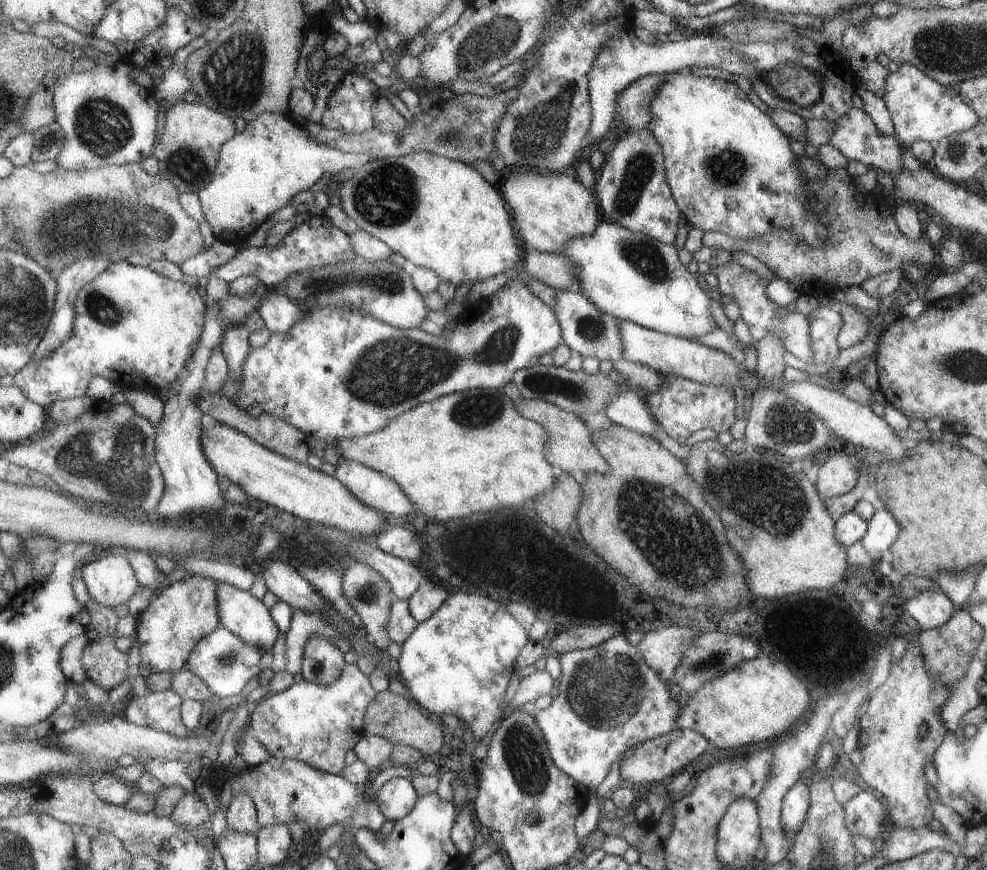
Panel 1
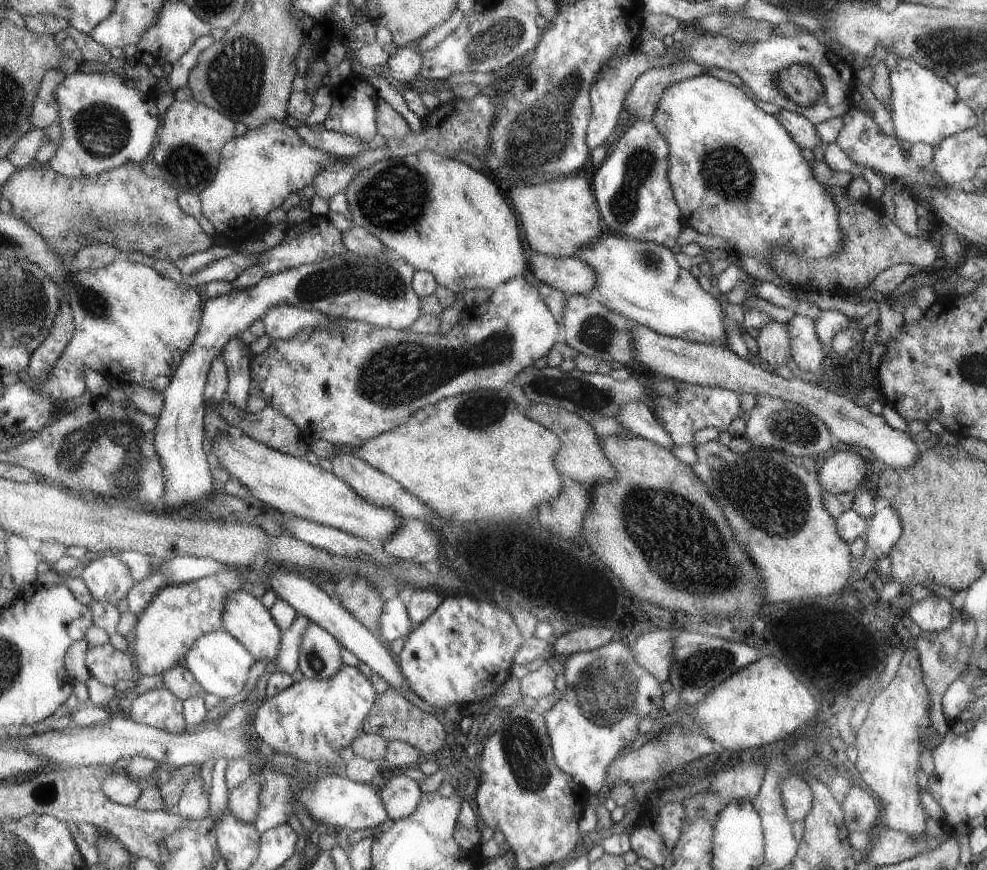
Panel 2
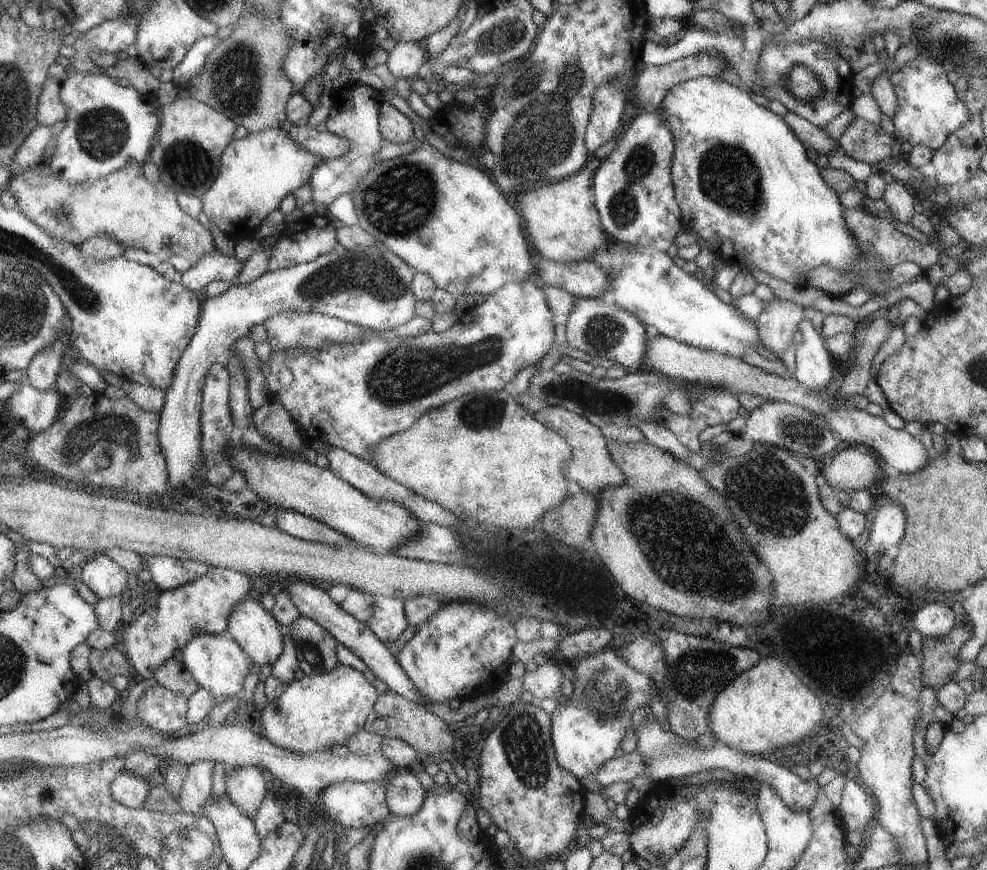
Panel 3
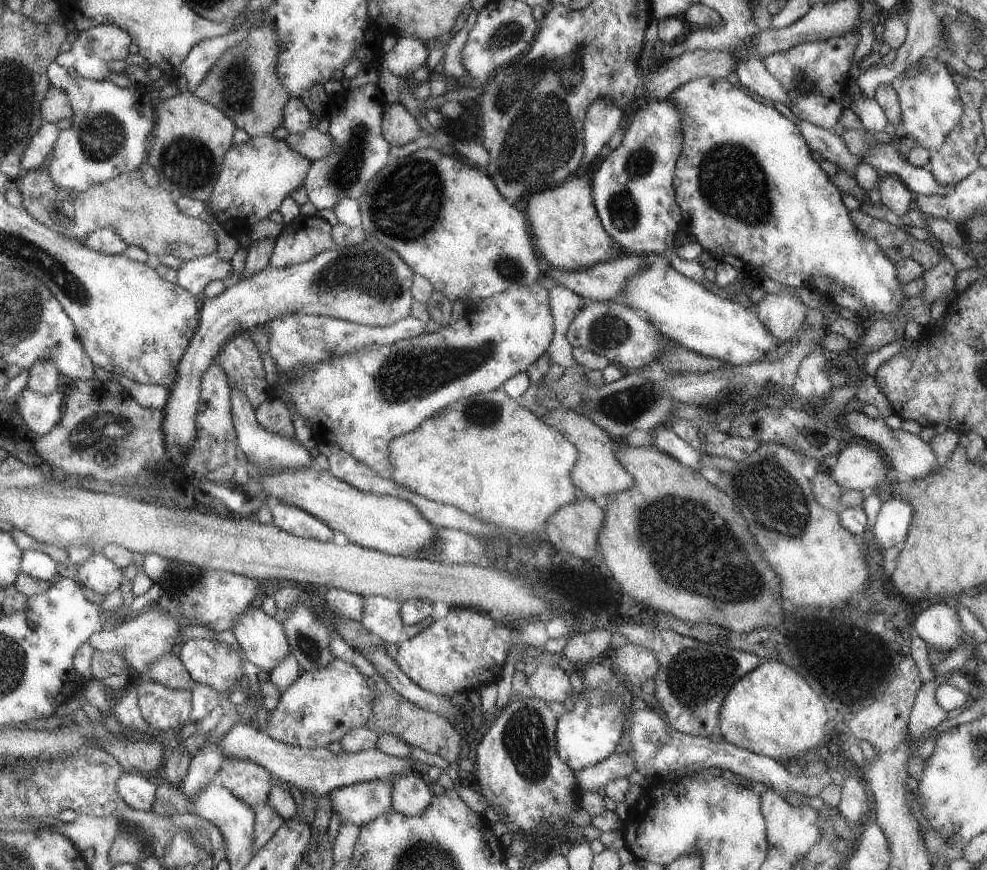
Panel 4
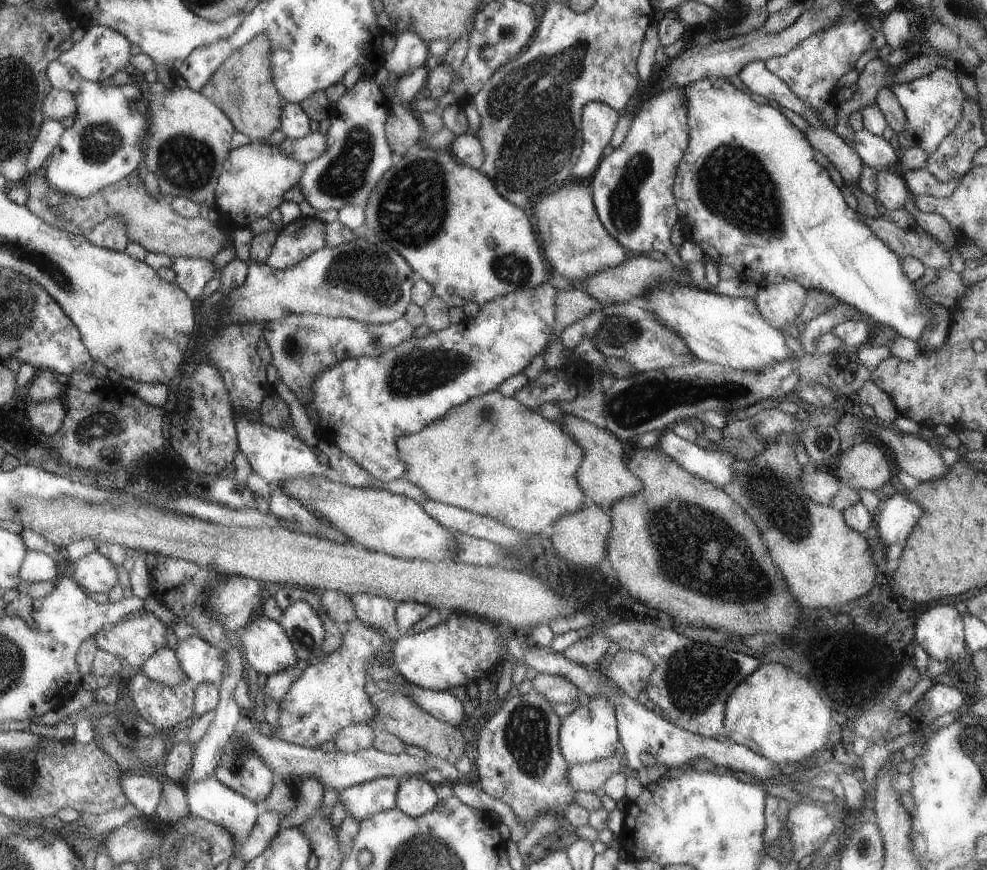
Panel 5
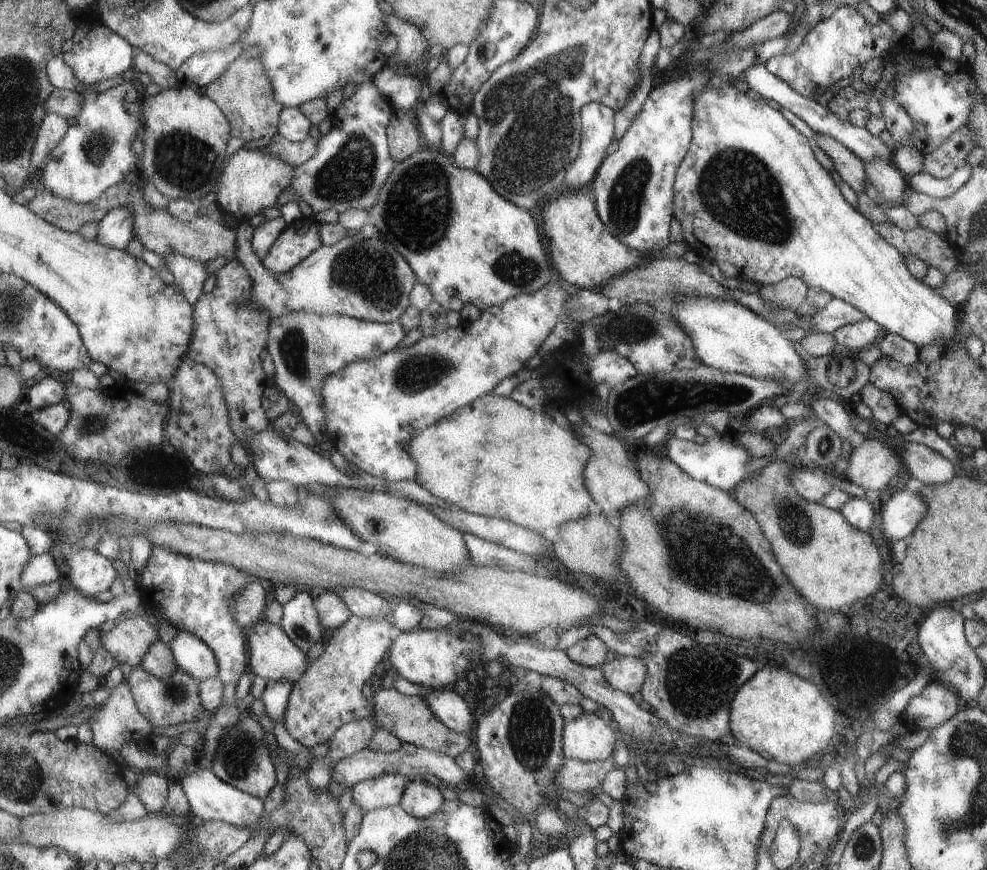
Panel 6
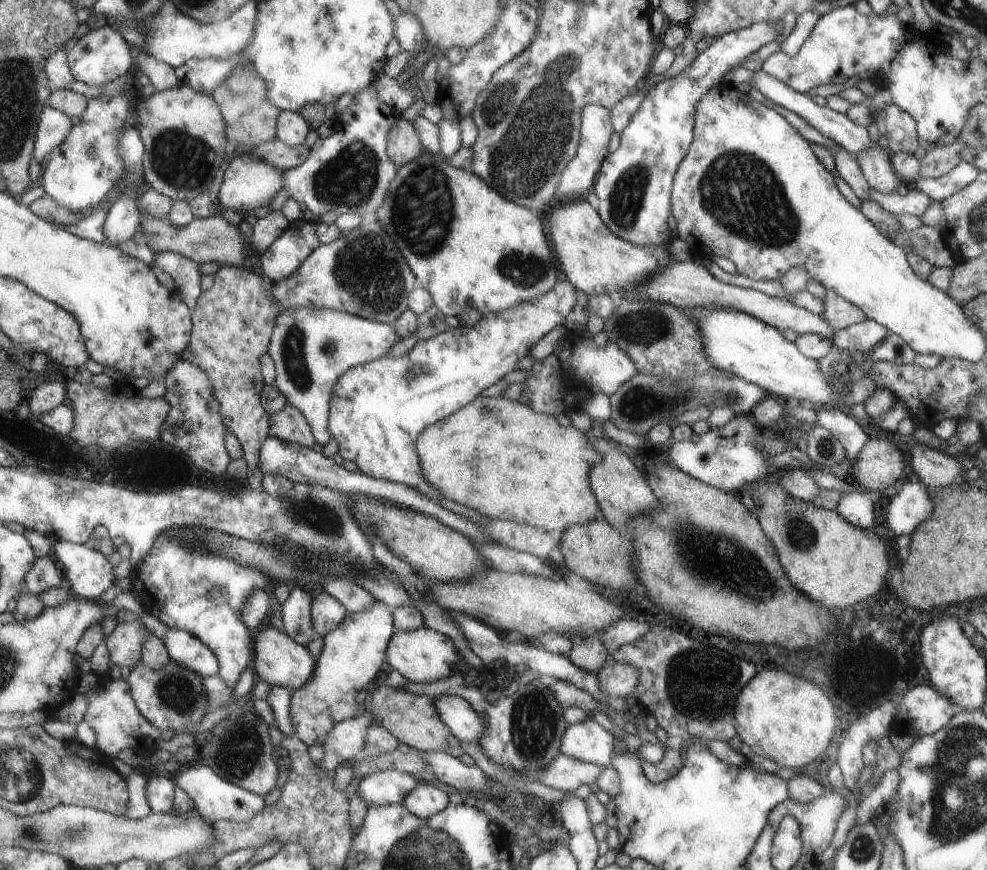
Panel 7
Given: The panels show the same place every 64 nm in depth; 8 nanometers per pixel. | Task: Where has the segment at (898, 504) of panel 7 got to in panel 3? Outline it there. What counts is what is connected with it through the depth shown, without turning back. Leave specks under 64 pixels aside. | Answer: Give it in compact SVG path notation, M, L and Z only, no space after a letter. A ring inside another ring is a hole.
M892 502L877 509L874 518L869 522L869 535L860 555L879 554L880 556L886 548L896 545L903 536L904 522L905 517L898 504Z

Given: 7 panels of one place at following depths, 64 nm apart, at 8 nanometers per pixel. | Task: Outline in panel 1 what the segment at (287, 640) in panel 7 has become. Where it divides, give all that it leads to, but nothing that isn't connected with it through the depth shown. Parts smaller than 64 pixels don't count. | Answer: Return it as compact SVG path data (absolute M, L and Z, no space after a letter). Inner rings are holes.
M220 581L218 584L218 605L221 626L238 634L245 642L262 650L263 653L265 650L273 648L280 630L273 620L271 611L261 600L251 596L249 591L237 588L231 583Z

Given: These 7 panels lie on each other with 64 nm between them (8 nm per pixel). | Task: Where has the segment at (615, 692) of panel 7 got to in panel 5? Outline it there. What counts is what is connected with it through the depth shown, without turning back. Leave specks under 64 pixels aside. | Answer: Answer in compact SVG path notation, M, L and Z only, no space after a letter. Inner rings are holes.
M618 649L615 654L599 664L601 674L612 680L614 686L635 699L647 684L652 671L651 661L625 649Z

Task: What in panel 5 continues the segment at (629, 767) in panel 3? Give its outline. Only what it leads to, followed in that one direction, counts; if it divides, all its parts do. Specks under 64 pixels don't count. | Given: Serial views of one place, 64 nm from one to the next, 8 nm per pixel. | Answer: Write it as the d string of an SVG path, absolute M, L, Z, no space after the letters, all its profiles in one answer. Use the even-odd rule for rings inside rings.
M613 754L590 763L568 764L567 778L574 791L598 793L600 786L609 776L615 773L627 773L627 771L624 757L618 760Z

